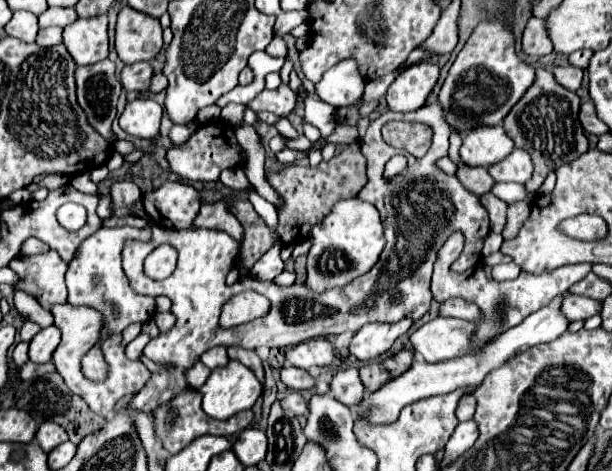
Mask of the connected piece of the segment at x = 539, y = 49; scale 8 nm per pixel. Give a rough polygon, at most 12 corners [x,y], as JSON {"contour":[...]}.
{"contour":[[531,18],[523,32],[523,52],[545,56],[553,50],[545,24]]}

